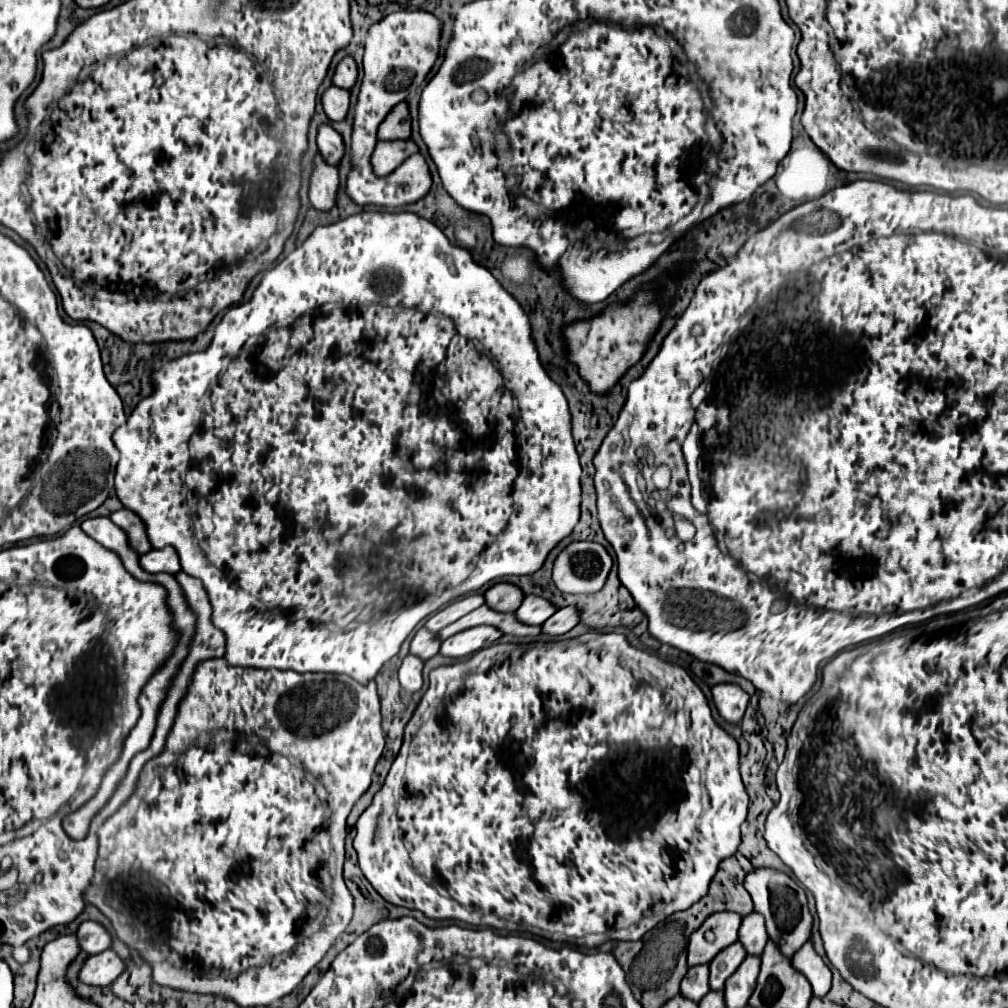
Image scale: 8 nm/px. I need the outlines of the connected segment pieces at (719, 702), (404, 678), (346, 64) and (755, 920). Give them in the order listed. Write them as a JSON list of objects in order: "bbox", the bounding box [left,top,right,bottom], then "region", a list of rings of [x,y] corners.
[{"bbox":[712,684,748,724],"region":[[[716,684],[712,688],[712,696],[720,716],[726,722],[740,724],[748,706],[748,694],[736,684]]]},{"bbox":[398,654,424,692],"region":[[[408,654],[398,670],[400,684],[406,692],[418,692],[422,688],[422,666],[424,662],[418,656]]]},{"bbox":[332,56,358,90],"region":[[[346,56],[346,58],[336,66],[334,76],[332,76],[332,82],[334,82],[336,86],[340,86],[340,88],[350,90],[350,88],[354,86],[356,78],[358,78],[356,62],[354,62],[354,58],[352,58],[352,56]]]},{"bbox":[740,912,768,956],"region":[[[752,912],[750,916],[742,918],[740,926],[740,942],[750,956],[762,956],[764,946],[768,944],[766,926],[762,922],[762,916],[758,912]]]}]

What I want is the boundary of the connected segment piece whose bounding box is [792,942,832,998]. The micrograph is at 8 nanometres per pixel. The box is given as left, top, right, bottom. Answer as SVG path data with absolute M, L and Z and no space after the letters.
M808 942L806 946L802 946L802 950L798 950L798 954L794 954L792 958L792 966L806 976L806 980L810 982L814 996L822 998L828 994L830 990L830 980L832 980L832 972L830 968L822 962L822 958L814 952L812 942Z

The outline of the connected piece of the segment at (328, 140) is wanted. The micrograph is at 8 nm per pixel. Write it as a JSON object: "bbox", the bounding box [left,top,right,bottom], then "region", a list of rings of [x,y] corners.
{"bbox":[316,124,344,166],"region":[[[320,124],[318,126],[318,136],[316,136],[316,142],[318,142],[318,150],[320,154],[324,156],[324,160],[332,166],[336,166],[344,154],[344,142],[342,142],[342,136],[330,126],[330,124]]]}

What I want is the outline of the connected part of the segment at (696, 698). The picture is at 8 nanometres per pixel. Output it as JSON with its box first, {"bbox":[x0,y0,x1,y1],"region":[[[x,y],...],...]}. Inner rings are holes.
{"bbox":[354,634,748,947],"region":[[[584,634],[572,640],[558,640],[558,642],[532,642],[526,646],[516,644],[496,644],[486,650],[476,652],[472,658],[458,661],[453,665],[440,666],[430,672],[428,692],[424,694],[418,710],[414,712],[412,720],[404,730],[404,738],[412,738],[408,746],[408,760],[406,760],[406,800],[408,810],[400,814],[400,830],[402,830],[402,844],[406,852],[398,850],[396,844],[384,842],[378,838],[378,818],[382,814],[380,794],[374,802],[364,810],[364,814],[356,822],[356,840],[354,848],[358,852],[358,864],[366,876],[366,880],[376,888],[376,892],[396,906],[406,906],[410,910],[420,910],[428,918],[434,920],[460,920],[474,926],[488,926],[496,930],[508,932],[530,932],[536,936],[544,936],[548,940],[558,942],[575,942],[579,947],[598,947],[604,942],[636,941],[642,938],[644,932],[654,928],[660,920],[670,916],[672,912],[686,910],[702,896],[708,894],[708,884],[718,870],[718,864],[732,856],[740,846],[740,826],[748,814],[748,794],[744,790],[740,778],[740,754],[738,742],[726,734],[712,717],[709,702],[704,698],[702,690],[696,686],[688,671],[675,662],[669,662],[656,656],[654,653],[630,646],[622,634]],[[428,708],[434,708],[434,714],[428,718]],[[642,722],[642,726],[634,726]],[[694,738],[702,744],[702,752],[708,760],[706,778],[708,778],[708,796],[710,806],[706,812],[700,812],[700,770],[694,768]],[[608,744],[610,744],[610,810],[608,810],[608,794],[606,794],[606,758],[608,758]],[[666,814],[672,814],[672,838],[662,838],[660,824],[666,822]],[[436,884],[442,884],[446,894],[440,894]]]}

